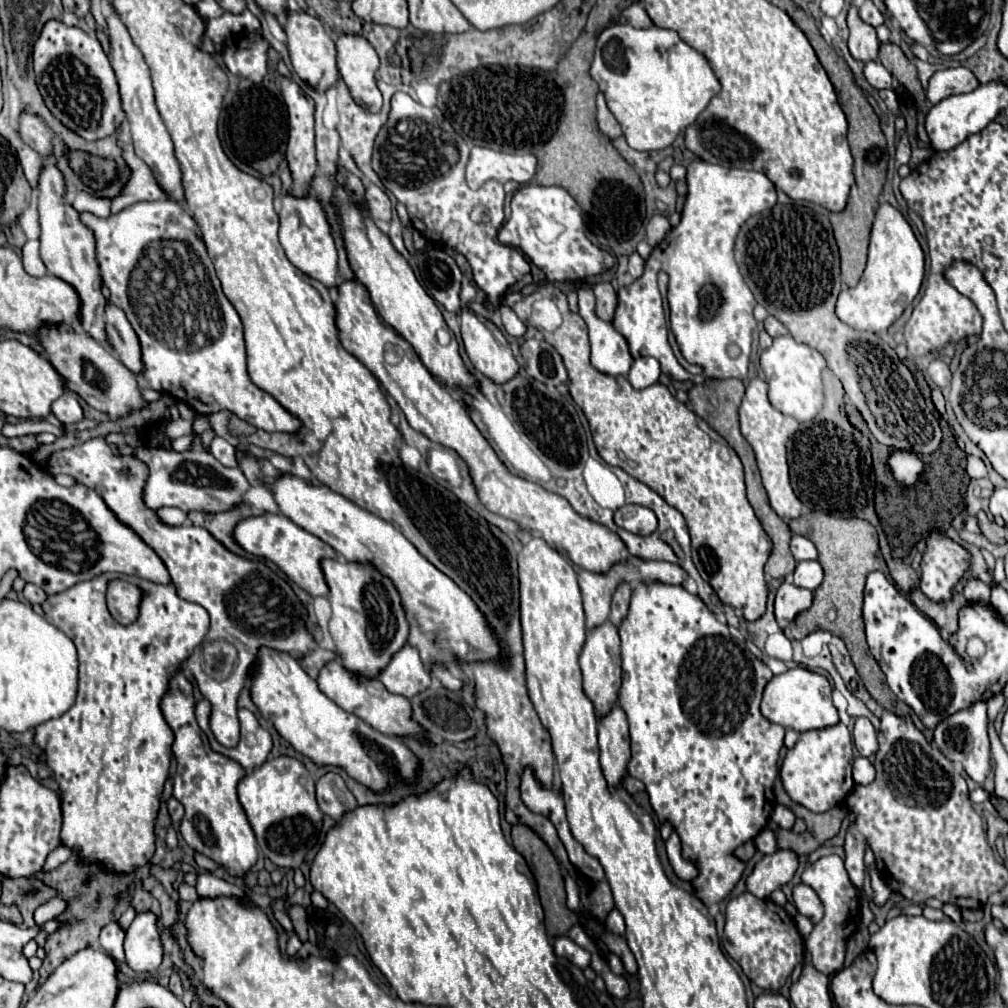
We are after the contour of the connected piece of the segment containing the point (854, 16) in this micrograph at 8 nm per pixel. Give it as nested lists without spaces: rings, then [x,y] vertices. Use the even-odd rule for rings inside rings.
[[[852,4],[850,10],[848,10],[848,30],[850,30],[850,54],[854,60],[862,60],[862,62],[868,62],[868,60],[876,60],[878,58],[878,48],[880,48],[880,42],[876,38],[876,30],[862,22],[860,16],[858,16],[858,8]]]

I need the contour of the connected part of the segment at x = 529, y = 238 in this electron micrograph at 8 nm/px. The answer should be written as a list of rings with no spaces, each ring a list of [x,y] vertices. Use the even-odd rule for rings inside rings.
[[[524,186],[512,196],[510,220],[502,226],[498,240],[520,248],[550,282],[578,280],[602,274],[612,268],[614,258],[587,238],[586,225],[578,202],[560,186]]]

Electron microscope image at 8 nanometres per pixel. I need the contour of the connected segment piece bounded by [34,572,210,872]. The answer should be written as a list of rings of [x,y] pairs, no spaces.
[[[104,572],[92,580],[86,582],[78,582],[70,588],[66,588],[64,592],[52,594],[44,600],[42,610],[44,610],[44,618],[54,624],[56,628],[60,628],[76,646],[78,650],[78,662],[80,662],[80,686],[78,686],[78,696],[74,706],[62,714],[60,718],[48,720],[40,726],[36,726],[36,734],[34,734],[34,742],[46,752],[46,762],[48,768],[54,772],[54,778],[60,784],[62,790],[62,844],[78,850],[78,854],[82,856],[82,860],[96,860],[96,862],[104,862],[110,870],[114,872],[132,872],[136,866],[146,864],[152,856],[154,856],[154,820],[156,820],[156,812],[160,808],[160,796],[162,796],[162,786],[170,774],[170,748],[172,748],[172,730],[168,730],[168,724],[164,722],[164,716],[160,714],[160,694],[164,694],[164,686],[168,686],[168,674],[172,674],[172,670],[180,670],[180,662],[184,658],[188,658],[192,654],[192,650],[202,642],[202,638],[208,632],[208,624],[210,624],[210,616],[208,612],[200,606],[200,604],[192,604],[188,600],[182,600],[176,594],[176,586],[174,584],[156,584],[156,582],[148,582],[148,580],[140,580],[136,576],[124,576],[128,582],[134,582],[136,586],[140,586],[146,596],[140,604],[140,616],[134,624],[130,626],[122,626],[118,624],[108,608],[106,608],[106,584],[108,580],[118,578],[118,574],[114,572]]]

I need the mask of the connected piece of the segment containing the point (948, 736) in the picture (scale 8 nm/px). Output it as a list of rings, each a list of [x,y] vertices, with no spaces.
[[[974,702],[970,708],[952,714],[934,728],[934,742],[946,754],[964,766],[968,776],[982,784],[990,772],[990,738],[988,738],[988,706],[986,702]]]

